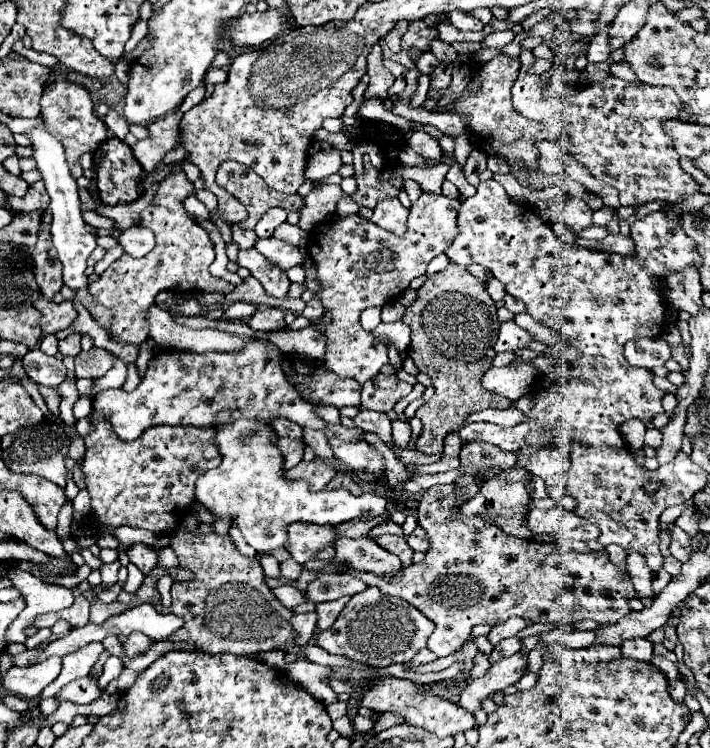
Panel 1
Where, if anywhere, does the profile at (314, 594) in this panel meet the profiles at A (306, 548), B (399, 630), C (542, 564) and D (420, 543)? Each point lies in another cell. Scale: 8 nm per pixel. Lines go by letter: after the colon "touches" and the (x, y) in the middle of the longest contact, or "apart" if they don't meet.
A: apart
B: touches (359, 592)
C: touches (347, 573)
D: apart

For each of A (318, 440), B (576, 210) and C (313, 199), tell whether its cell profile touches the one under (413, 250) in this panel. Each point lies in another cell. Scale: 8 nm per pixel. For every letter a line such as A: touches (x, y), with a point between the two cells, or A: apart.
A: apart
B: apart
C: touches (319, 224)

